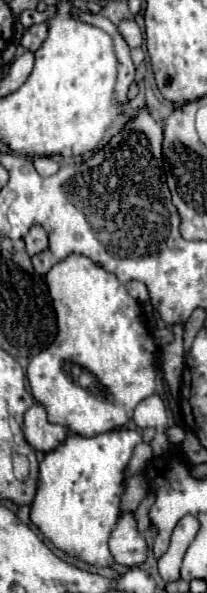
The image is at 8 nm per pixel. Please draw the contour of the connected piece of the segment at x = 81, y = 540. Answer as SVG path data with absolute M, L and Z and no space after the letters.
M116 429L96 437L70 435L54 451L46 453L39 464L38 491L32 503L32 523L48 537L58 549L68 555L74 555L90 565L108 567L112 565L112 555L108 551L108 533L114 529L120 517L120 493L124 491L124 469L132 457L134 447L142 441L138 431Z

